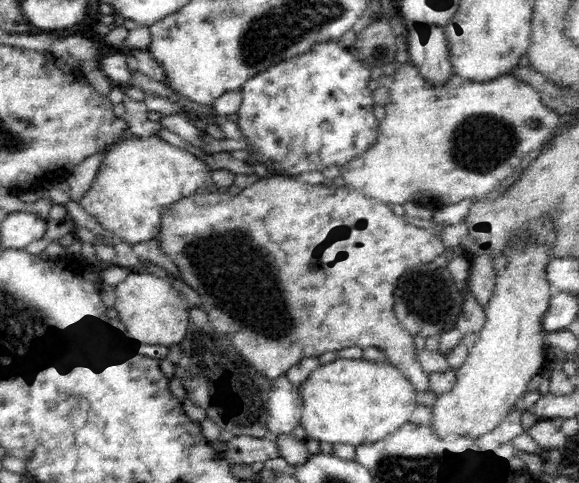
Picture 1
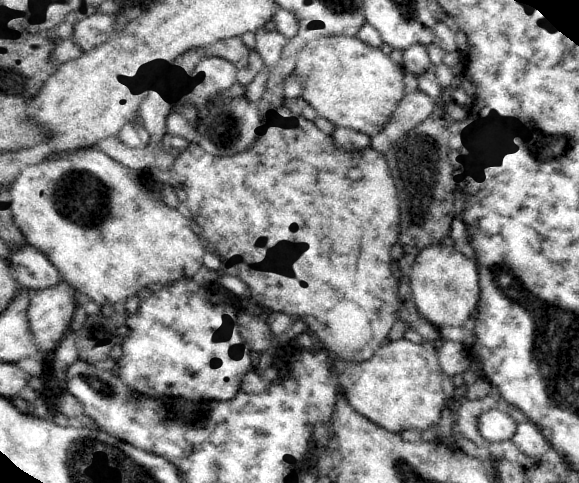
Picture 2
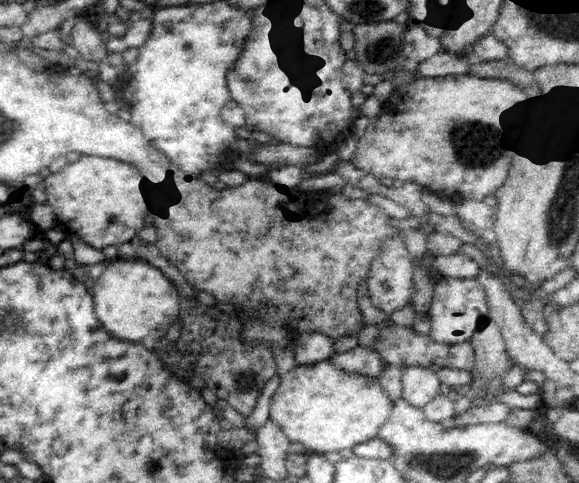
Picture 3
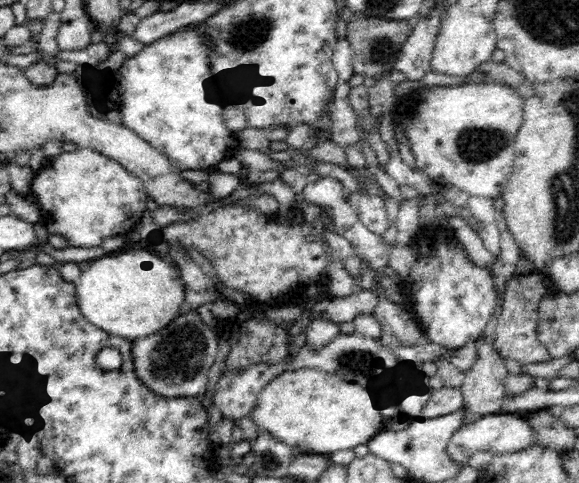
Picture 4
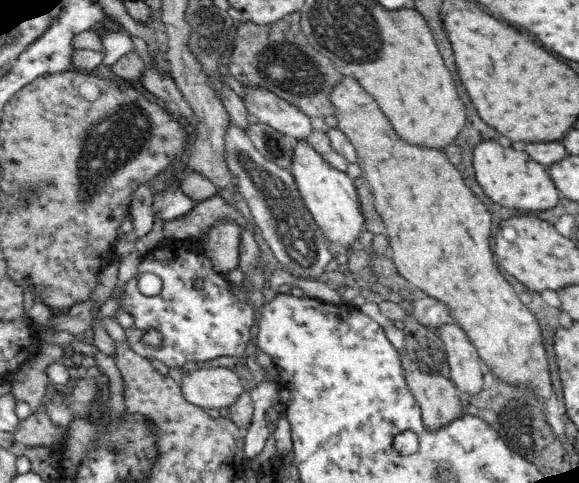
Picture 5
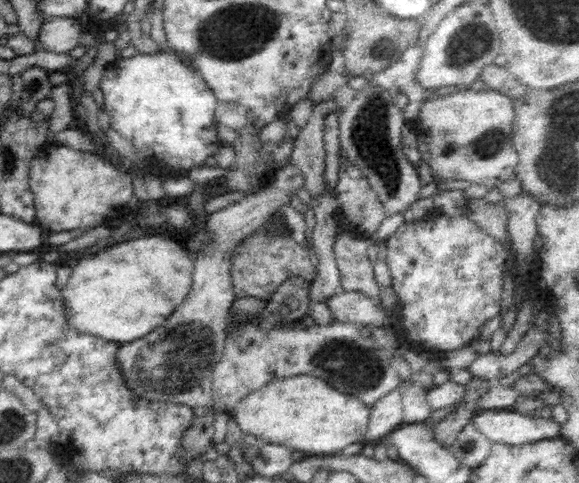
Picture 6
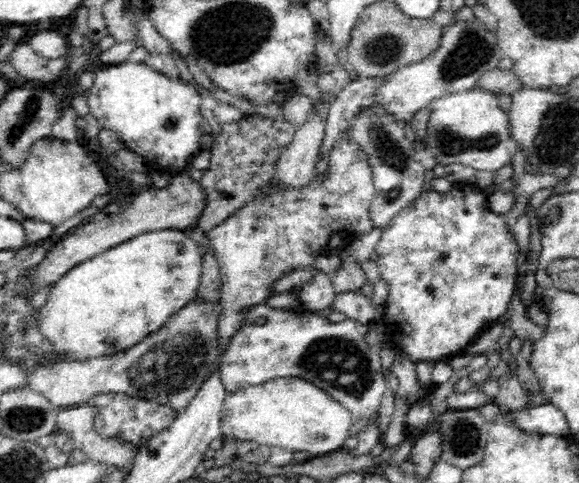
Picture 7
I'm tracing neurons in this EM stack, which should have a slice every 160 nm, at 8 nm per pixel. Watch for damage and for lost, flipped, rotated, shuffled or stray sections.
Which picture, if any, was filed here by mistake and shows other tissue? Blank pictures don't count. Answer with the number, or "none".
5

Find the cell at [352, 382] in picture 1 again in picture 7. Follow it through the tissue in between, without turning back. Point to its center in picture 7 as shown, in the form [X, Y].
[294, 414]

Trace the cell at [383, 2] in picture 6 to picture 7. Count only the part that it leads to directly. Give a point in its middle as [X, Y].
[419, 1]

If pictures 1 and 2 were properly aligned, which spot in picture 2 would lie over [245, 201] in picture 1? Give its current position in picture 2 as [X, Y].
[298, 301]

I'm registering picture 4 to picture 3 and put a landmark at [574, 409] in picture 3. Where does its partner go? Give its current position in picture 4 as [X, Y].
[574, 409]

